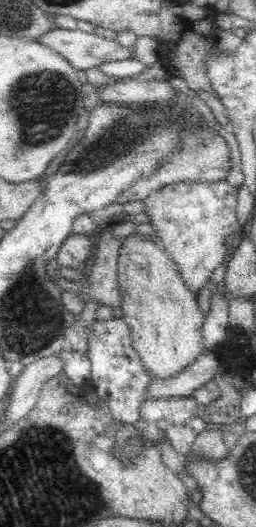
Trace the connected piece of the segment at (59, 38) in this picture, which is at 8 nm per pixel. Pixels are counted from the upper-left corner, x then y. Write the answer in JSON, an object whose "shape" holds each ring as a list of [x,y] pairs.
{"shape":[[[52,27],[36,42],[62,55],[77,71],[98,67],[102,62],[134,58],[135,52],[123,48],[116,39],[101,38],[95,33]]]}

